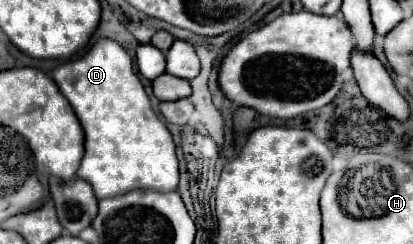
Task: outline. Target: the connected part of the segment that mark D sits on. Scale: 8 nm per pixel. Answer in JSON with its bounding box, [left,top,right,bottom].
[52,40,180,200]

